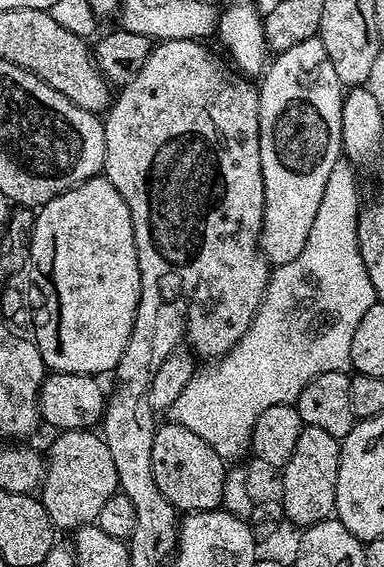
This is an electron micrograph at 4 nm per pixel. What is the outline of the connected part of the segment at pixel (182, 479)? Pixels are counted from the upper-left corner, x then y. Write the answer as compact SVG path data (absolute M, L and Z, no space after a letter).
M166 421L166 424L155 426L154 436L152 437L152 477L156 477L156 489L160 489L160 493L164 493L164 497L168 497L168 501L174 506L175 511L179 513L189 513L196 511L217 511L222 507L222 498L224 497L225 477L228 470L227 460L220 457L220 453L216 453L216 449L212 449L212 445L208 445L208 441L203 441L201 437L196 437L196 433L192 433L192 429L184 429L184 425L173 421Z

